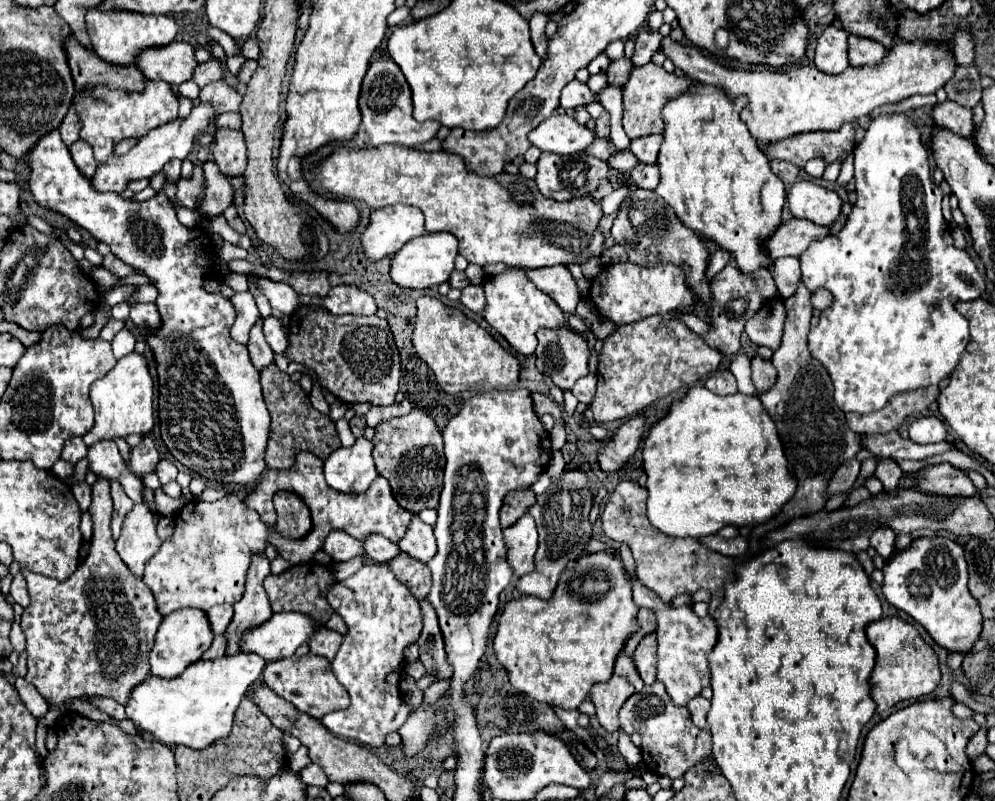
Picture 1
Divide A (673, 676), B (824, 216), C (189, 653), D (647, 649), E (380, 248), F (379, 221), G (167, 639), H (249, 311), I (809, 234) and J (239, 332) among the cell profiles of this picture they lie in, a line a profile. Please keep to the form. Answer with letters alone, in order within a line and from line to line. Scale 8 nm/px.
A
B
C G
D
E F
H J
I

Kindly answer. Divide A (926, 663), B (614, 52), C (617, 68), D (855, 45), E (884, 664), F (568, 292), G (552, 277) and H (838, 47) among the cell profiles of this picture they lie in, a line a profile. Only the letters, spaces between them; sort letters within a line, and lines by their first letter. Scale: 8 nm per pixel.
A E
B
C
D
F G
H

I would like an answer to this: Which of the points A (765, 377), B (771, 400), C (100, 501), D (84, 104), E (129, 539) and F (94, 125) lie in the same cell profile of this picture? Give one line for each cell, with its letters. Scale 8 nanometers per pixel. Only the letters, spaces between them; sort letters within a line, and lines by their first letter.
A
B
C
D F
E

